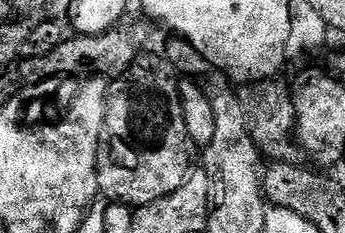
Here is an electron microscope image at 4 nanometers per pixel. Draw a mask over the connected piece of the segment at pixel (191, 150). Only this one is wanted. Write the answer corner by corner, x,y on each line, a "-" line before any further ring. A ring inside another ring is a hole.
147,53
140,54
134,65
114,80
97,153
102,198
136,208
181,189
193,170
191,162
196,162
197,148
185,129
179,84
177,72
166,57

